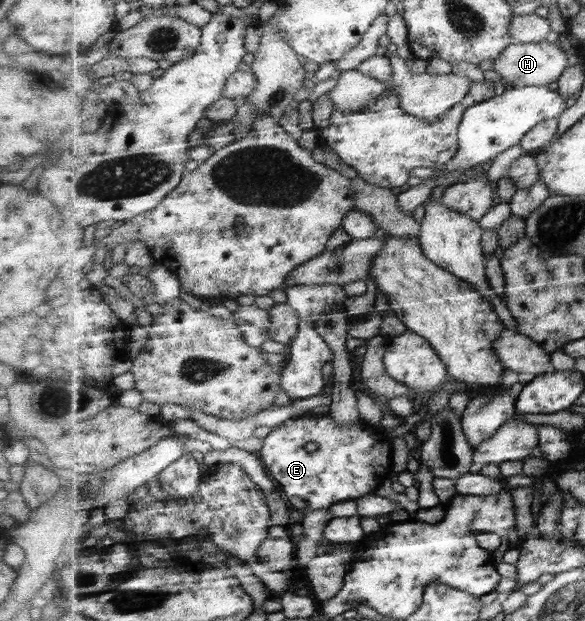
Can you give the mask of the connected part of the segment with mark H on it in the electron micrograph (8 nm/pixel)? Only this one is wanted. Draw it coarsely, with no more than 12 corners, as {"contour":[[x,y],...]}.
{"contour":[[510,44],[493,69],[507,87],[553,84],[568,67],[560,44]]}

